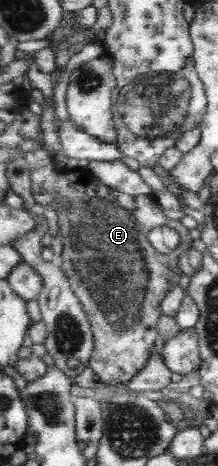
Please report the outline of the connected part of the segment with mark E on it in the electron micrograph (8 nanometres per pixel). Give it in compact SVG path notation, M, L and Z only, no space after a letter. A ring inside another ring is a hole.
M45 149L29 150L24 153L24 158L29 164L35 202L45 207L52 206L59 213L60 234L64 244L60 256L62 270L68 275L70 286L82 300L94 330L95 347L89 366L105 385L125 387L146 367L157 351L156 344L161 338L158 327L163 317L163 300L169 289L174 288L184 274L180 261L183 253L192 249L190 229L181 220L167 219L161 213L159 202L152 195L127 195L115 191L95 178L87 168L76 171L63 168L57 171L54 156ZM163 226L175 229L181 236L181 245L173 253L160 253L149 242L149 233L155 227Z

